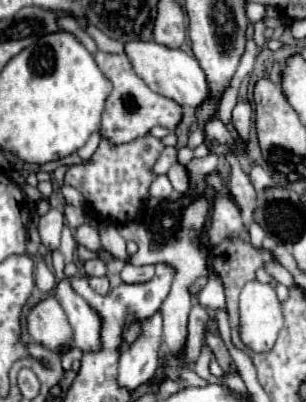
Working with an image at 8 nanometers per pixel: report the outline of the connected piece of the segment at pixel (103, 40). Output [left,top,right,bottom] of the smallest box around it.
[86,24,124,54]

